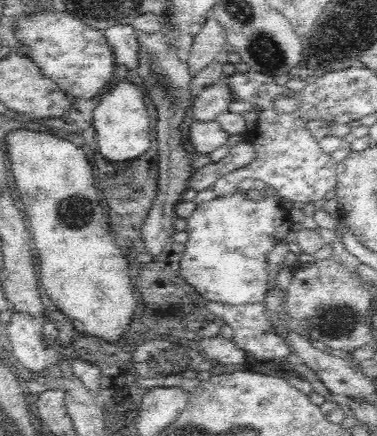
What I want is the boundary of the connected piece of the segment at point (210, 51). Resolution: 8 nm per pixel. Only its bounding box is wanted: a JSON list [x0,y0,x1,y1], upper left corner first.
[185,16,227,76]

